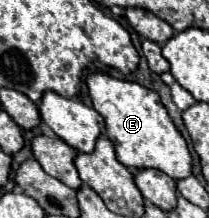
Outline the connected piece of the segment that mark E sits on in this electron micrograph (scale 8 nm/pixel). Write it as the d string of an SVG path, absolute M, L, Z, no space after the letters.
M102 72L88 74L86 86L92 108L104 118L104 134L114 144L116 158L126 168L156 168L174 180L192 174L192 156L188 144L172 124L166 108L160 104L160 96L154 90L148 90L136 82L112 78Z

